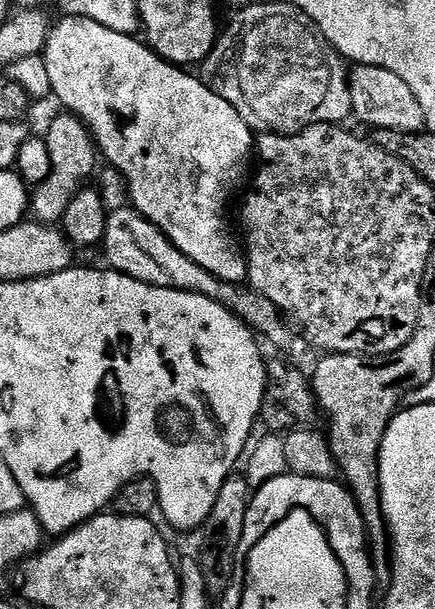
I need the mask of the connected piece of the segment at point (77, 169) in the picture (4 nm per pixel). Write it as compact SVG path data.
M60 111L60 116L55 116L51 120L51 125L47 128L45 139L49 150L51 170L49 178L41 182L30 193L29 212L38 223L58 225L62 221L65 210L69 210L69 202L77 198L81 189L88 187L87 180L96 175L95 168L95 140L91 137L91 132L78 120L78 115L70 111Z

